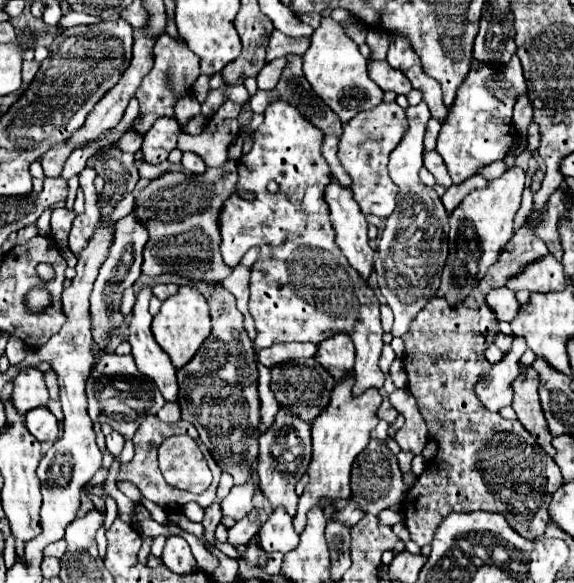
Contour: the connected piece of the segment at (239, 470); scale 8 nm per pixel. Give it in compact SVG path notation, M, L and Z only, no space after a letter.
M216 285L208 295L208 303L212 313L212 333L190 365L178 369L178 405L182 409L182 419L198 429L202 443L210 449L218 467L224 473L230 473L236 485L244 485L248 483L260 453L258 367L252 341L244 327L244 315L238 311L234 295L224 285Z

